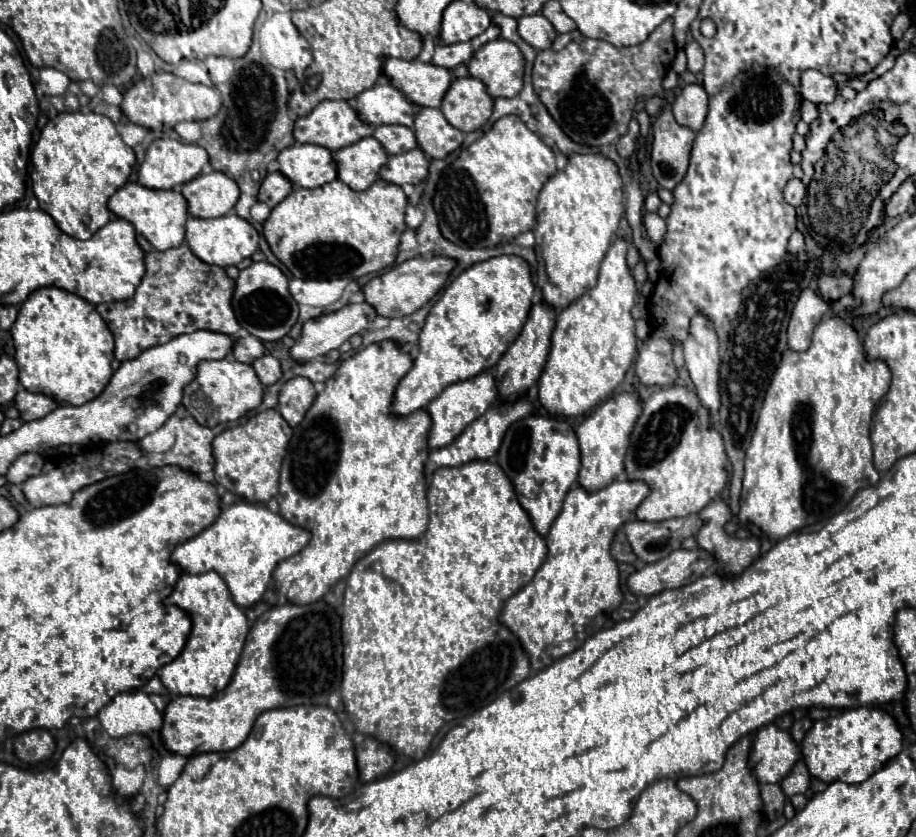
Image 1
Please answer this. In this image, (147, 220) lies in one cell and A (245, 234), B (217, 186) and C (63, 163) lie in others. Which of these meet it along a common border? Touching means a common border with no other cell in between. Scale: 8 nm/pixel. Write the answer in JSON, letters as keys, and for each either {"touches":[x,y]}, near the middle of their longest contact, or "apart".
{"A":{"touches":[184,228]},"B":{"touches":[186,201]},"C":{"touches":[111,196]}}

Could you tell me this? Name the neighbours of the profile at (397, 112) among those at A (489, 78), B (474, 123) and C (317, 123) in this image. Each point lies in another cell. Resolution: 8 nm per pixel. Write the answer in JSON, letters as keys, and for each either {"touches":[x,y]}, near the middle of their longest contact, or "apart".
{"A":"apart","B":"apart","C":{"touches":[361,118]}}

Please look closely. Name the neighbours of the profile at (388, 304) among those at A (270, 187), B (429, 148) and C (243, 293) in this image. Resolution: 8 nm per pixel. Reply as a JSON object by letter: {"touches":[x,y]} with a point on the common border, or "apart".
{"A":"apart","B":"apart","C":"apart"}

